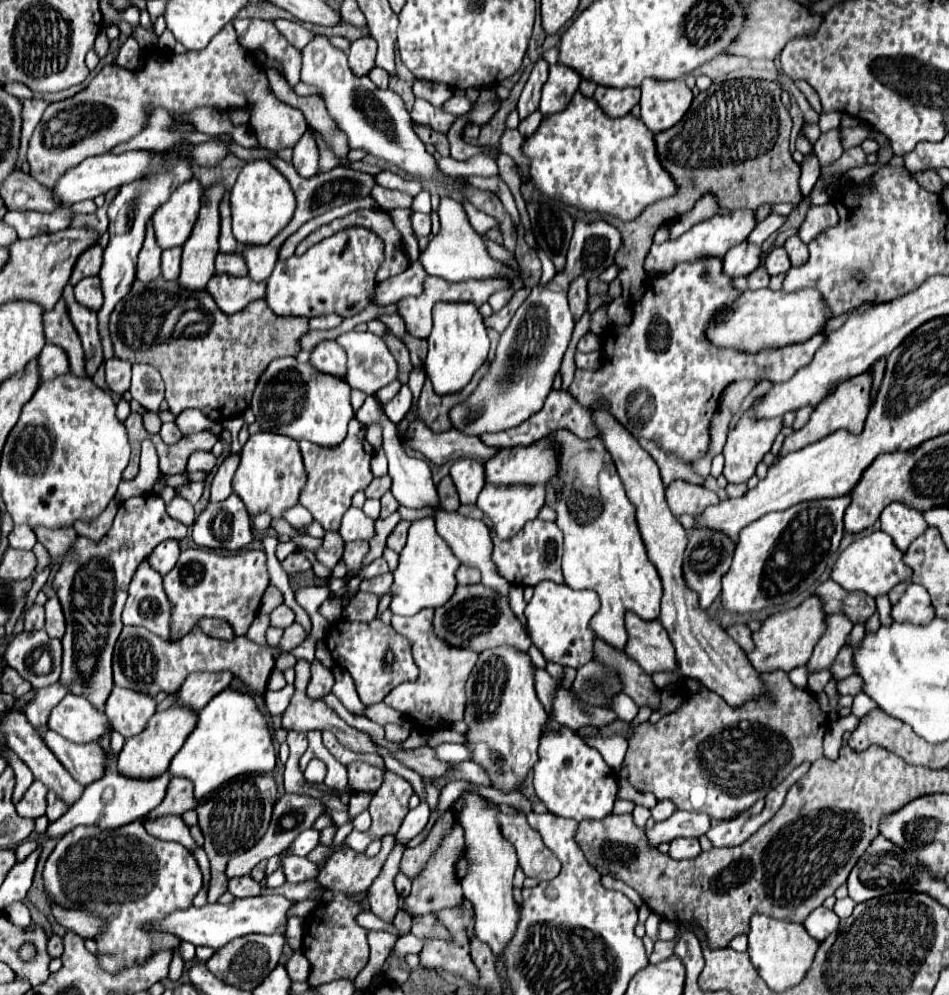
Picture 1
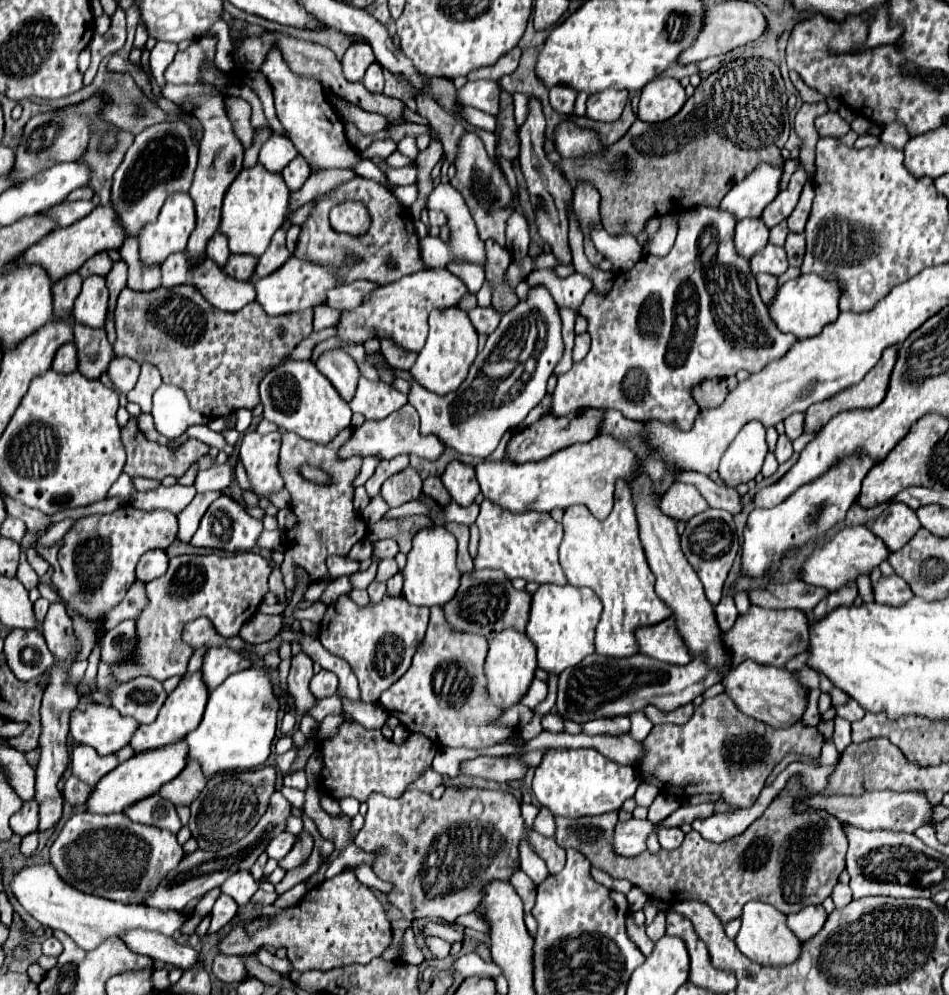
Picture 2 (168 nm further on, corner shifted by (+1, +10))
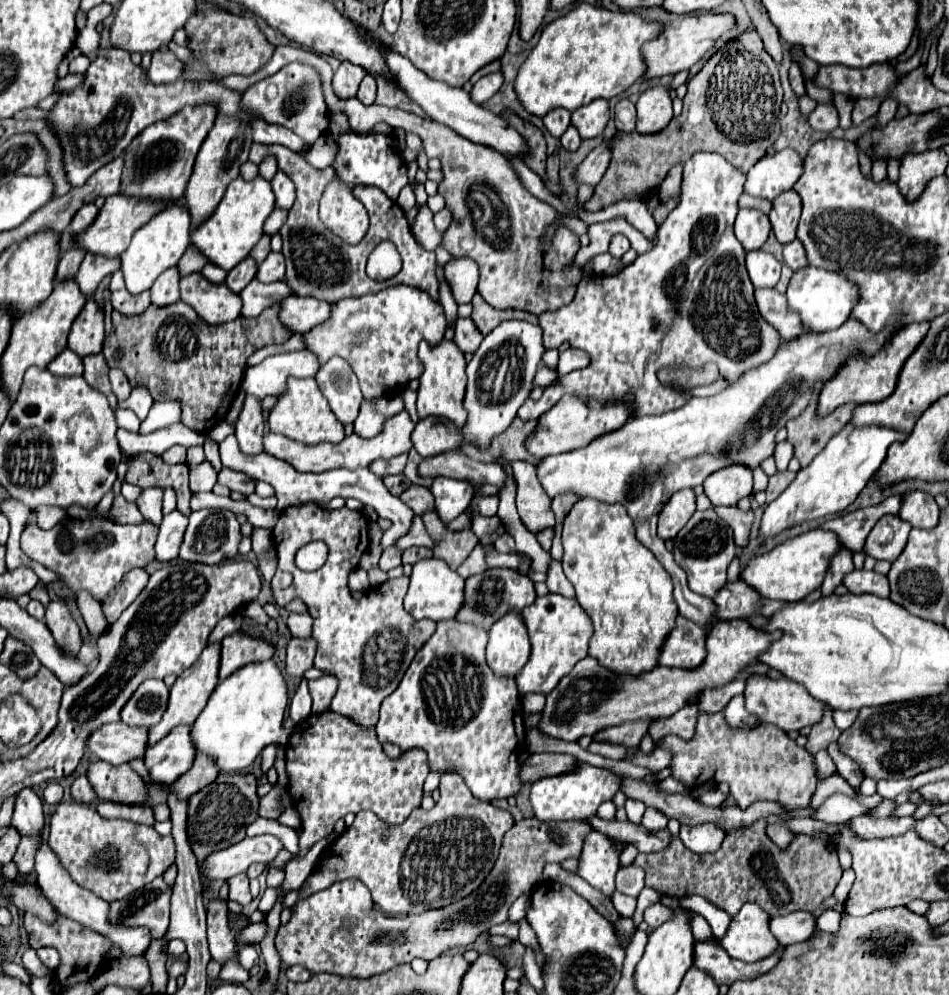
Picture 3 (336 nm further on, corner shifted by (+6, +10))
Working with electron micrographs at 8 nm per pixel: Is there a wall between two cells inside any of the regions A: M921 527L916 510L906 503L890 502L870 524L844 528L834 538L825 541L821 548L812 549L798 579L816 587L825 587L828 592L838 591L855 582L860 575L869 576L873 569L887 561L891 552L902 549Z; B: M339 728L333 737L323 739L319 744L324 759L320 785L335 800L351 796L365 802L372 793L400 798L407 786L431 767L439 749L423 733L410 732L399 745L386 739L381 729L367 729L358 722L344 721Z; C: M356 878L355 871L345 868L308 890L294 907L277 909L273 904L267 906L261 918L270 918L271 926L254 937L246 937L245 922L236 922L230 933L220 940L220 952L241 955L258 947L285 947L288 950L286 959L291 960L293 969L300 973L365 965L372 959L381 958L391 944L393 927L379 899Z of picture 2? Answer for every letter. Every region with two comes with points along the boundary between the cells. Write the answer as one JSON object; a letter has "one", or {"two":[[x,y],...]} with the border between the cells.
{"A":{"two":[[869,524],[870,530],[890,552]]},"B":"one","C":"one"}

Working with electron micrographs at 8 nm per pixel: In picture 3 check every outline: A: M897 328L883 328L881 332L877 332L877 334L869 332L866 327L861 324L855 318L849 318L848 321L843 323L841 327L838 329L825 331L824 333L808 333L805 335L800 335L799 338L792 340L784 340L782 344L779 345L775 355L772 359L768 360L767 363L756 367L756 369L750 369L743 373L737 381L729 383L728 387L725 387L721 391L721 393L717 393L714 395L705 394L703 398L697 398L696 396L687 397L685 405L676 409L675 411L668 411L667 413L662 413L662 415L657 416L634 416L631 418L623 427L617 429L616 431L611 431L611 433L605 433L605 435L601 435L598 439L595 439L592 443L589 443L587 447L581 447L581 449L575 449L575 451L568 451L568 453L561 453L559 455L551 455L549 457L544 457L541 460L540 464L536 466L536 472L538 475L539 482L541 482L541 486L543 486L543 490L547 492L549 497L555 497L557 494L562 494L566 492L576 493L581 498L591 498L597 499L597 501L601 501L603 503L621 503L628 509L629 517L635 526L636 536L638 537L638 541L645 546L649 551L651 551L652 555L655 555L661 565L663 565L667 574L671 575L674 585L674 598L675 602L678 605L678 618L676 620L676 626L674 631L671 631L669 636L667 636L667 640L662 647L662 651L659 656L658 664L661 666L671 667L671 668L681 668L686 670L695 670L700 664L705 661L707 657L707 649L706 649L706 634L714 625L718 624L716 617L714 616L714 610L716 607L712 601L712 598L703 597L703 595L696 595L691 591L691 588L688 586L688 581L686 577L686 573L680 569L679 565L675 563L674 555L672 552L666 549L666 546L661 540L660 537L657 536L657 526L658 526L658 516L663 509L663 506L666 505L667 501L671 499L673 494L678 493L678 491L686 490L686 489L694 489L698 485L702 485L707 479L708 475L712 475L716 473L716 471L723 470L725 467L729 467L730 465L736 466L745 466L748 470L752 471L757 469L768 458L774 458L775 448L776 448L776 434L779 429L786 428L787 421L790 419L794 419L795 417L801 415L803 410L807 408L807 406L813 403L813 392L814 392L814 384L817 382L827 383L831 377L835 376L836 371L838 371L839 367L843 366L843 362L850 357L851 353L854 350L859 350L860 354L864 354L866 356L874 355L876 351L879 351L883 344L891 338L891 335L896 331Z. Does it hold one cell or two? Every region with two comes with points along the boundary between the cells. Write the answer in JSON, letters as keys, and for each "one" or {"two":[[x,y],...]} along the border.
{"A":{"two":[[679,615],[698,624],[706,632]]}}

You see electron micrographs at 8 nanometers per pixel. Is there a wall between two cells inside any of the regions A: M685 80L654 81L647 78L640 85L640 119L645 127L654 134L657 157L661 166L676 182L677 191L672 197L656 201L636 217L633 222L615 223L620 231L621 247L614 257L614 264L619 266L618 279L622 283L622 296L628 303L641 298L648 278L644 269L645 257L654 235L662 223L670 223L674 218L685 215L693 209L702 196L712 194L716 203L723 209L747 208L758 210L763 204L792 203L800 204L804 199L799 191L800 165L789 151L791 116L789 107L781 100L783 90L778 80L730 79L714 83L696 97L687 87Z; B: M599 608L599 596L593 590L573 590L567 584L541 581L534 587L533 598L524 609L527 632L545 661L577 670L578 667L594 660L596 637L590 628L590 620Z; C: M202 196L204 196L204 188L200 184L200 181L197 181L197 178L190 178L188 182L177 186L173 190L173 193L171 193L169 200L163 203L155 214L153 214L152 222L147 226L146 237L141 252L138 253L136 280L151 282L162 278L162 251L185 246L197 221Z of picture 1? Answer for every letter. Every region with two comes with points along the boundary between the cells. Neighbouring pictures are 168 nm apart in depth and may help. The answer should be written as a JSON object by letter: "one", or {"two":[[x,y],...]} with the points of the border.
{"A":{"two":[[694,97],[683,116],[677,122],[665,130],[660,130],[654,134]]},"B":"one","C":{"two":[[151,223],[156,244],[162,250]]}}

